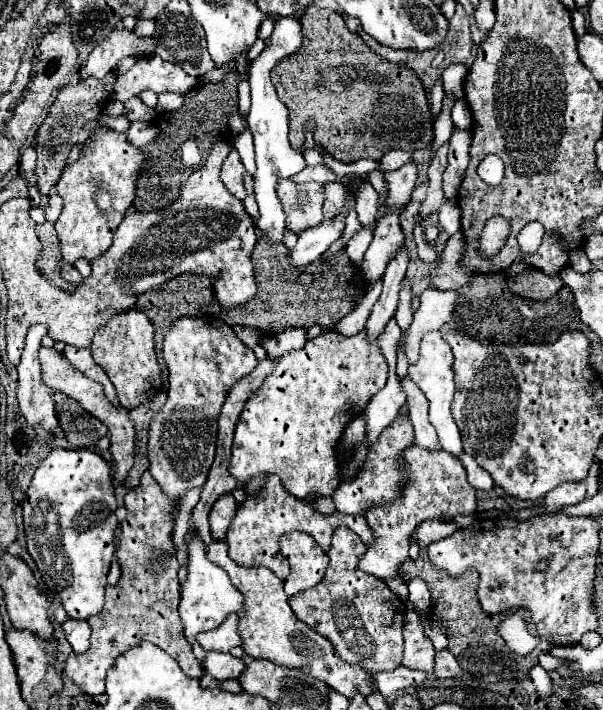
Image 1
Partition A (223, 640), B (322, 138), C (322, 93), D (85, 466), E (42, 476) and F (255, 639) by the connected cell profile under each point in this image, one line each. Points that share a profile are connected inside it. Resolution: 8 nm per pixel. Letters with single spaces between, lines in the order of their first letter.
A
B C
D E
F

